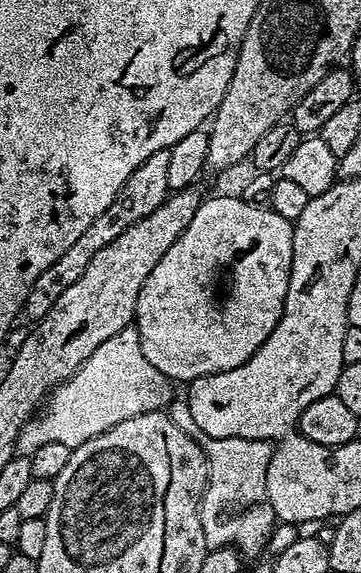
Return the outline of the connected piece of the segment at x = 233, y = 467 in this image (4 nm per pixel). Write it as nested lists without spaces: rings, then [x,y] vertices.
[[[213,438],[206,443],[205,453],[209,463],[207,490],[199,505],[201,532],[205,532],[208,547],[232,546],[240,555],[262,555],[267,549],[267,541],[277,525],[273,508],[267,499],[267,465],[271,462],[273,446],[271,442],[245,440],[244,438]]]

